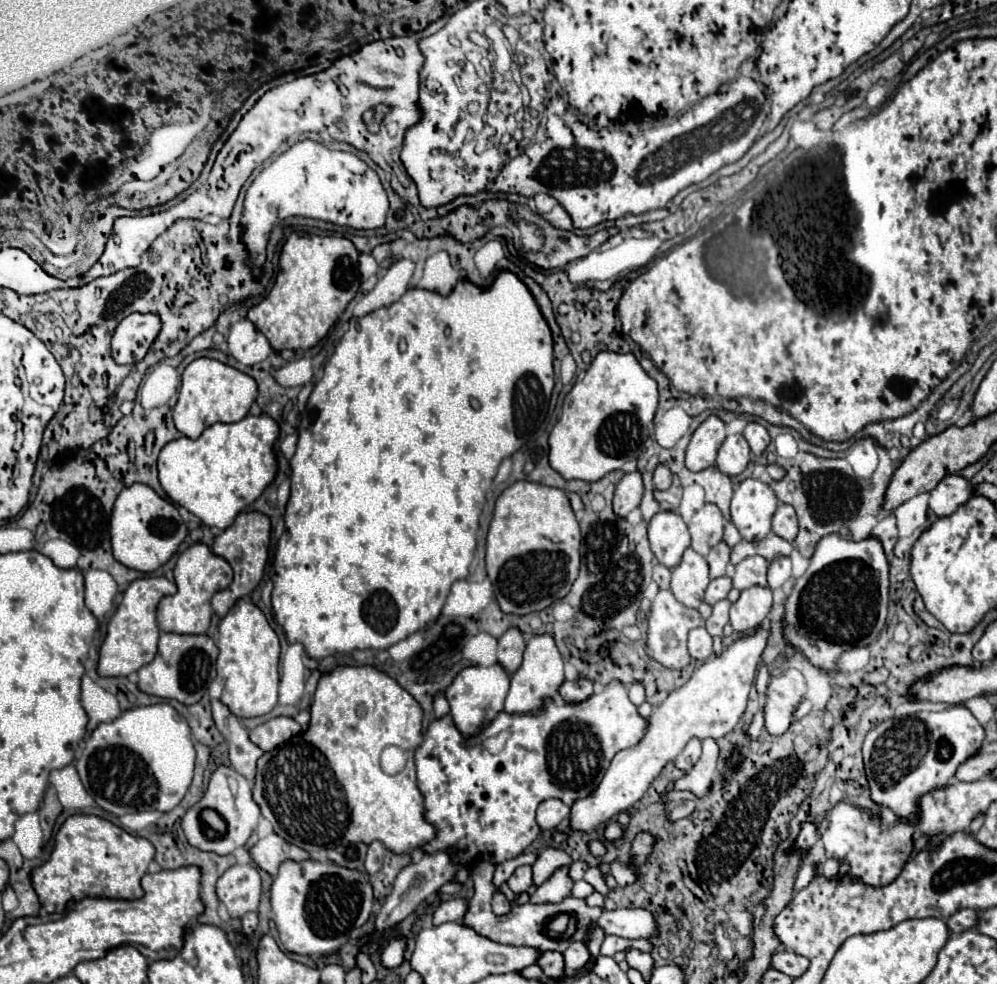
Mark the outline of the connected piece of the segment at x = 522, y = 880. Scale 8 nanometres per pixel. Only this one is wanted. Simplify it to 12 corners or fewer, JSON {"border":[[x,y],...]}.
{"border":[[517,867],[507,883],[515,895],[533,885],[531,867]]}

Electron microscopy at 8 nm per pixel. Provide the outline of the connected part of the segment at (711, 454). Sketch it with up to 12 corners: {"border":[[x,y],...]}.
{"border":[[709,415],[687,447],[687,469],[715,465],[725,427]]}

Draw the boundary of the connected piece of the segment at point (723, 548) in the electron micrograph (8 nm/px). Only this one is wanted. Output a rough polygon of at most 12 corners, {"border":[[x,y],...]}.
{"border":[[719,541],[711,547],[707,563],[711,579],[725,575],[729,545]]}

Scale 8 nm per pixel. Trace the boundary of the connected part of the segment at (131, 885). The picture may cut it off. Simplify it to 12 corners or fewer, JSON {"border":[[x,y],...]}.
{"border":[[71,815],[31,871],[47,913],[139,899],[151,841]]}

